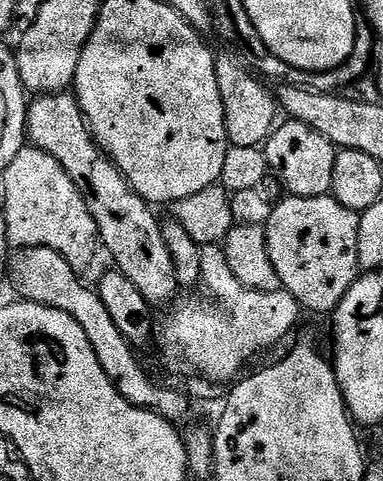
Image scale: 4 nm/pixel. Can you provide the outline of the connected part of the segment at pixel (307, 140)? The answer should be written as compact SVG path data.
M290 119L284 120L284 122L284 125L282 122L265 142L268 170L287 188L286 192L290 196L328 196L333 183L336 146L332 145L329 139L325 139L325 135L313 131L313 127L309 127L305 123Z

